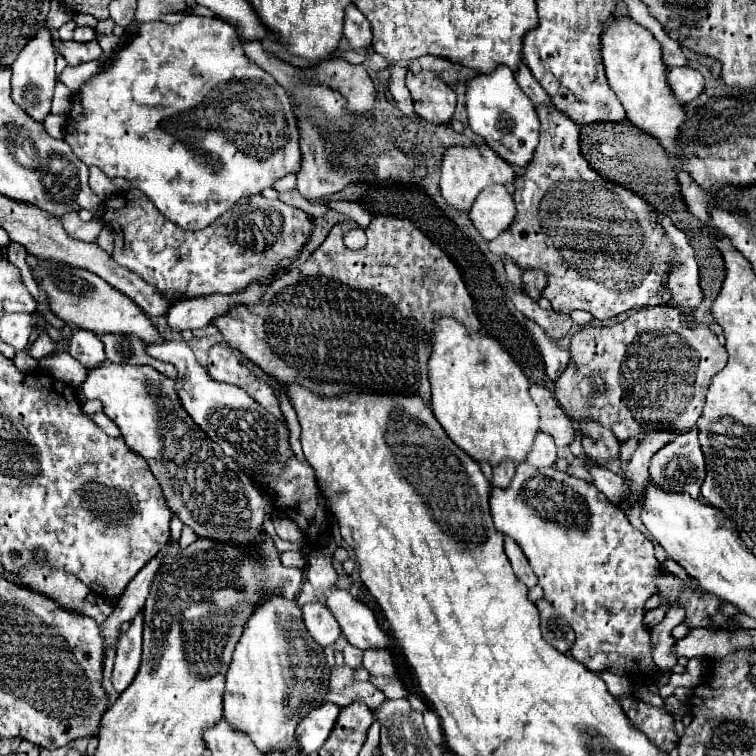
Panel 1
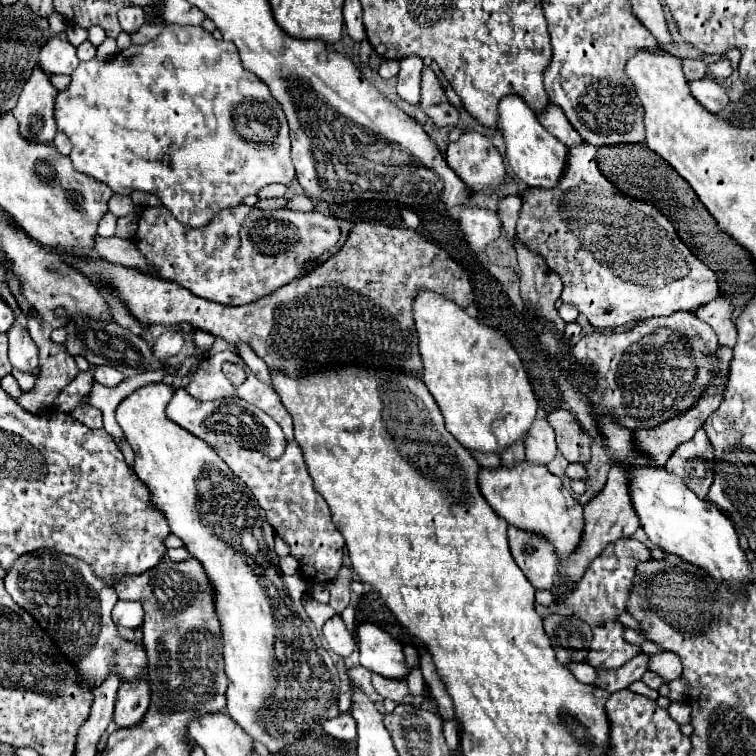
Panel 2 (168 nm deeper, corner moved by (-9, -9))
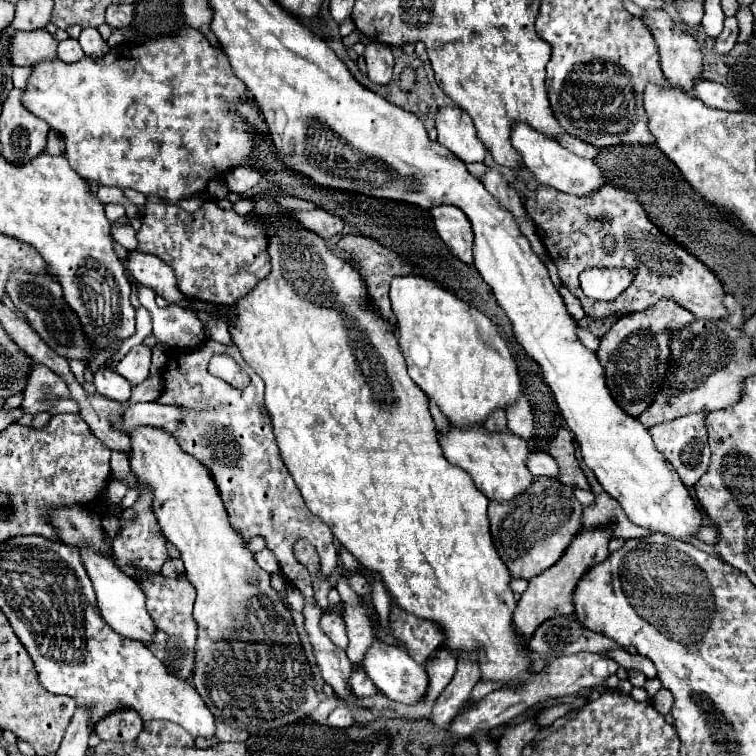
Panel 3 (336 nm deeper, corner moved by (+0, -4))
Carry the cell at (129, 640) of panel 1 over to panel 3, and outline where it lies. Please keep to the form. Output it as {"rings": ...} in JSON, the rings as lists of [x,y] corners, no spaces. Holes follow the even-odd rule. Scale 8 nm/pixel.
{"rings":[[[123,709],[123,711],[115,711],[109,717],[101,719],[95,727],[95,733],[99,735],[101,741],[131,745],[141,733],[141,727],[143,727],[143,721],[137,715],[137,711]]]}

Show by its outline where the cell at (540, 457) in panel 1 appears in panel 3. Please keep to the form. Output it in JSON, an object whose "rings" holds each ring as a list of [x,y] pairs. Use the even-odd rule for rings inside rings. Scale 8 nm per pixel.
{"rings":[[[521,393],[519,401],[515,401],[515,405],[511,405],[511,409],[505,409],[505,413],[507,413],[507,427],[515,435],[529,441],[535,433],[535,423],[533,423],[533,413],[531,413],[531,405],[529,405],[527,397]]]}

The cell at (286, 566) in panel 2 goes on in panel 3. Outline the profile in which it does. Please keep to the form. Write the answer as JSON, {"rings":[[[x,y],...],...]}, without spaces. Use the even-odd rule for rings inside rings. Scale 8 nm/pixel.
{"rings":[[[263,549],[263,551],[255,553],[255,561],[257,561],[257,565],[259,565],[261,569],[265,569],[267,573],[279,571],[279,565],[277,565],[277,561],[275,561],[275,557],[273,557],[273,553],[271,553],[269,549]]]}

